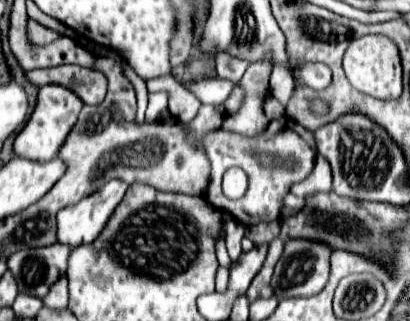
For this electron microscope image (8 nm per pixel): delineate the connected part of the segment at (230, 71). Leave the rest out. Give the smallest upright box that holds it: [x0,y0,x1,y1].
[214,51,248,83]

